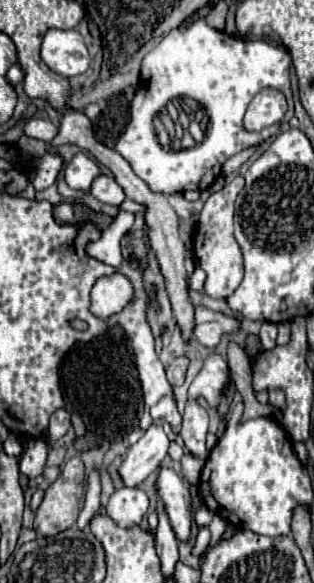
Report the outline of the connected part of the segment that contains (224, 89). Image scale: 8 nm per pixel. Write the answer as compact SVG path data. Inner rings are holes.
M194 21L190 27L186 27L182 31L172 29L142 61L142 75L140 75L142 83L130 105L130 123L128 123L126 131L120 135L115 148L132 165L134 173L150 185L152 191L158 191L158 193L184 193L188 189L204 191L220 175L222 163L228 157L232 157L234 153L242 151L250 145L264 143L268 137L272 137L278 131L278 125L268 127L260 133L246 133L242 129L242 117L246 113L246 107L260 89L264 89L264 87L280 89L288 99L288 113L286 113L284 121L288 121L292 117L294 105L292 105L292 91L290 91L290 63L292 63L292 59L286 49L278 49L264 39L232 37L224 31L212 29L210 25L206 25L206 21ZM176 97L192 97L194 101L198 101L204 107L204 111L208 115L208 127L204 133L204 141L196 143L190 149L178 149L178 151L164 149L154 131L154 117L160 113L160 109L170 99L176 99Z

